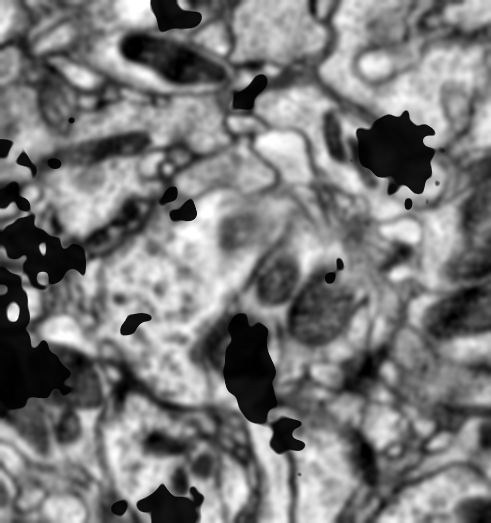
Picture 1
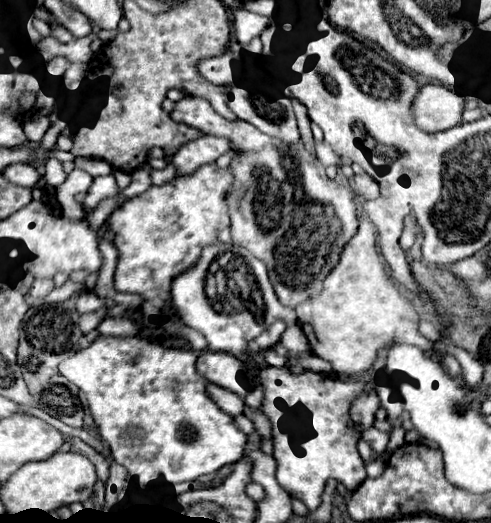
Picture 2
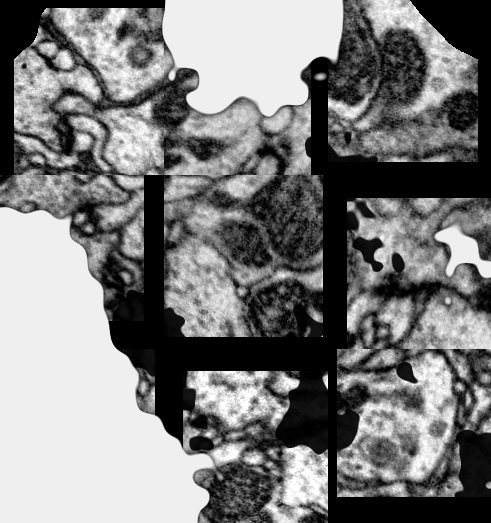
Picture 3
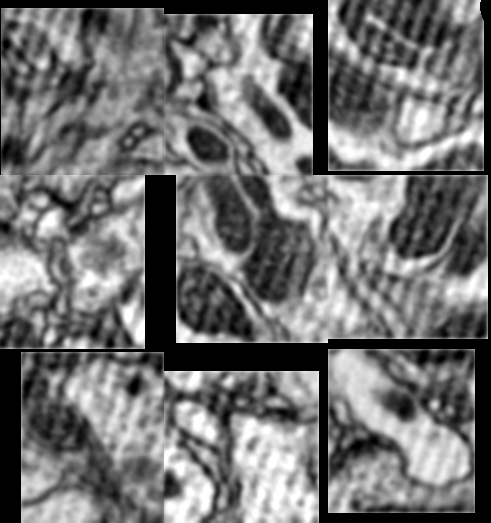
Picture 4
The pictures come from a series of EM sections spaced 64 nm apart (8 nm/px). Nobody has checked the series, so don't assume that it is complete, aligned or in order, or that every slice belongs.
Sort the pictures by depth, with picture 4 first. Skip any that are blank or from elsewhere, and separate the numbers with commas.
4, 2, 3, 1

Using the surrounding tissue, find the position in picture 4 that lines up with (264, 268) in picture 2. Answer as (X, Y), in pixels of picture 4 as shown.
(240, 285)

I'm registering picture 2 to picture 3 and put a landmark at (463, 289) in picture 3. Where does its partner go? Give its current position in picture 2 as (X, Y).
(349, 397)

